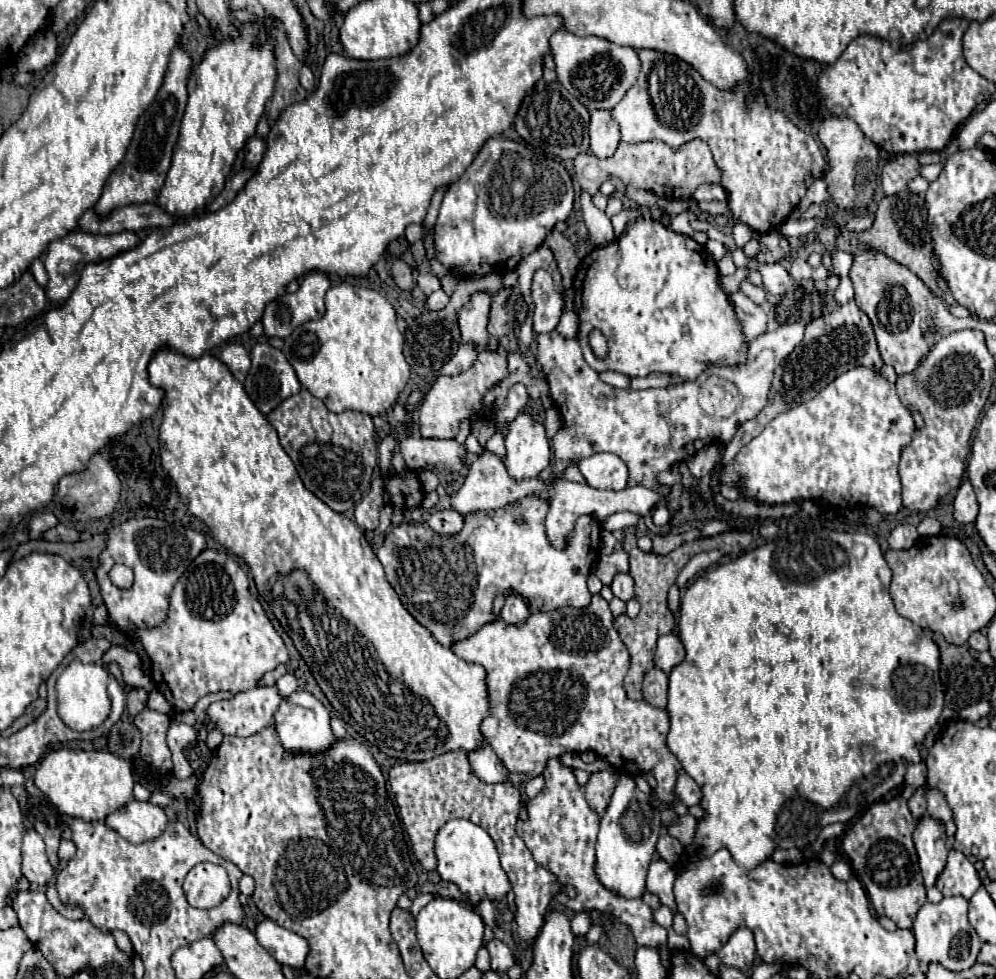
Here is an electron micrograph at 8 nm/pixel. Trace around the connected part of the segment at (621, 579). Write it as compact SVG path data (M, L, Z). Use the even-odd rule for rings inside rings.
M617 574L611 584L611 590L619 600L629 602L633 598L633 578L629 574Z

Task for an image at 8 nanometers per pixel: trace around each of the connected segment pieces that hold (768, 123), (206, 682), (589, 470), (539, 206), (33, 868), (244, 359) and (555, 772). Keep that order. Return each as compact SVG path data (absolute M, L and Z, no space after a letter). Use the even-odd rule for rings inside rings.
M639 50L641 58L641 72L637 84L625 94L625 98L611 110L613 118L621 126L621 140L627 144L637 142L665 142L673 150L679 150L683 144L699 138L707 142L713 152L713 160L721 170L721 186L727 194L727 214L713 216L717 226L733 228L735 224L745 224L753 232L767 234L777 230L791 212L803 200L809 184L823 176L825 172L825 156L819 150L813 136L801 132L783 112L771 110L763 104L751 102L749 106L743 104L743 86L737 86L733 92L723 92L713 88L709 82L701 78L695 68L687 68L687 62L679 60L677 56L663 54L657 50ZM653 84L659 88L659 100L653 100L651 90Z
M215 548L203 550L177 580L167 618L155 628L137 628L131 638L145 646L153 662L151 676L161 678L173 696L175 710L191 710L193 704L211 692L247 692L257 686L267 670L287 662L287 646L273 628L267 612L249 592L249 578L239 562Z
M593 454L579 462L587 484L599 490L623 490L627 486L627 466L615 454Z
M501 136L487 140L481 152L477 154L473 166L467 168L467 172L447 188L439 209L439 218L435 224L437 260L461 274L483 276L491 272L505 274L509 270L515 270L525 256L529 256L533 250L541 246L541 240L547 236L547 232L551 232L555 222L567 220L573 210L575 192L573 192L573 180L567 168L553 158L545 158L543 154L535 156L533 150L529 150L519 142L513 142ZM461 220L463 220L463 226L469 224L473 230L463 230Z
M27 830L23 836L23 876L31 882L31 886L47 886L55 878L55 870L51 868L45 844L35 830Z
M227 344L223 350L221 350L221 362L227 364L227 368L231 370L231 374L243 382L249 368L251 368L251 356L249 352L241 346L241 344Z
M553 758L545 768L543 778L545 778L543 790L533 800L527 800L529 818L527 822L521 820L517 822L517 834L531 850L537 864L557 874L561 882L575 886L577 896L573 900L567 900L567 896L563 894L557 896L557 900L573 912L597 910L603 914L613 914L619 922L631 928L639 946L643 944L665 946L667 930L651 920L651 908L647 904L643 904L641 900L623 898L599 882L595 872L595 844L597 844L597 830L599 830L599 814L587 804L585 792L577 784L573 770L561 766L559 758Z

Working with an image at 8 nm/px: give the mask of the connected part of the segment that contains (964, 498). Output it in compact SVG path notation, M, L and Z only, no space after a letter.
M963 482L959 486L953 506L955 506L953 516L959 524L973 524L975 522L975 518L979 514L979 506L977 506L977 500L975 500L975 494L973 494L973 488L969 482Z

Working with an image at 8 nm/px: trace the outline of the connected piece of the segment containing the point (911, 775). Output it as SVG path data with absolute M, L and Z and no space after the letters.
M924 761L918 764L912 764L908 766L907 773L905 775L905 785L912 786L917 789L926 784L927 767Z

